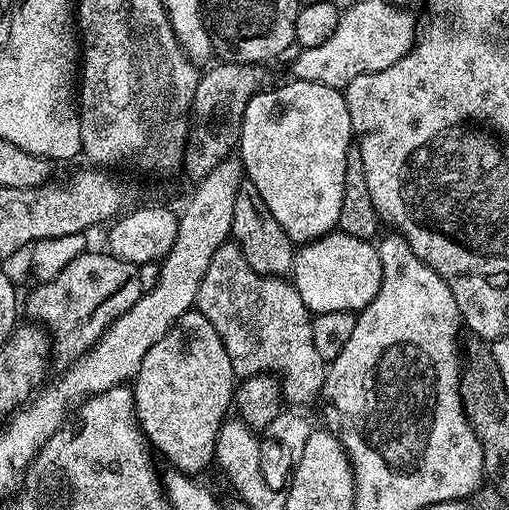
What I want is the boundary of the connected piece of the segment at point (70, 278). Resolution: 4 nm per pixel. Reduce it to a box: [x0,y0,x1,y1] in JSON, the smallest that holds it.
[25,252,142,360]

